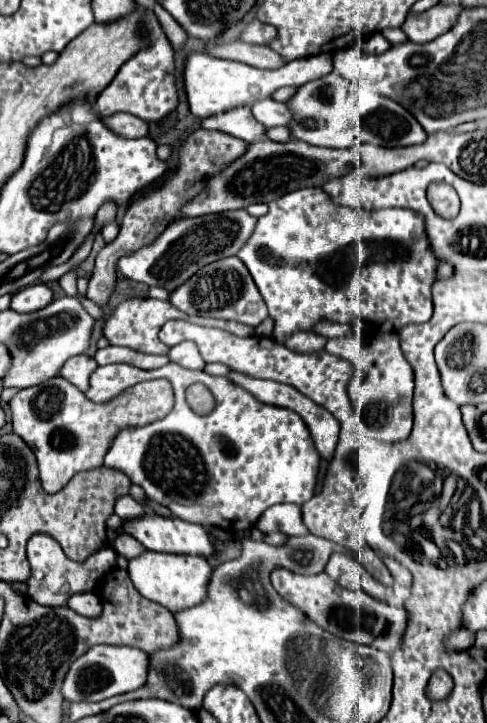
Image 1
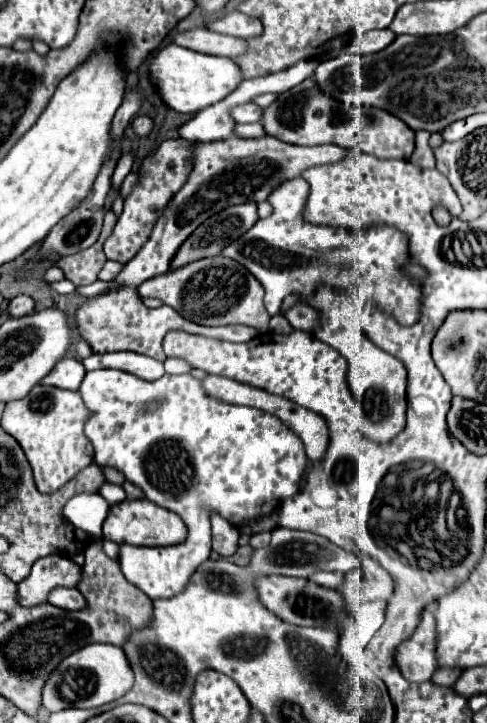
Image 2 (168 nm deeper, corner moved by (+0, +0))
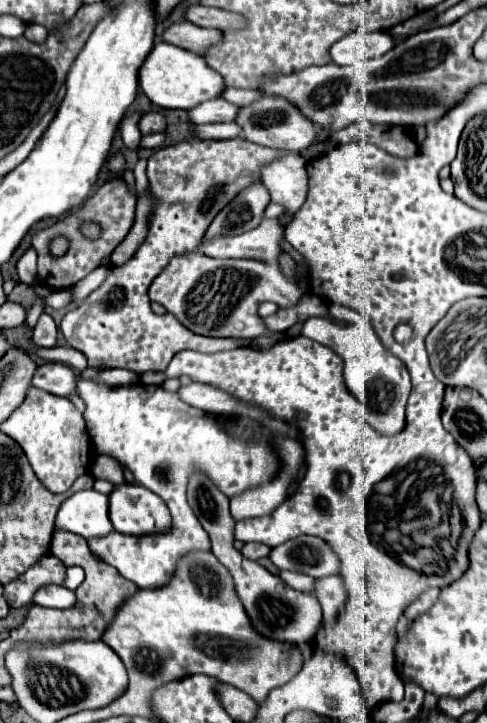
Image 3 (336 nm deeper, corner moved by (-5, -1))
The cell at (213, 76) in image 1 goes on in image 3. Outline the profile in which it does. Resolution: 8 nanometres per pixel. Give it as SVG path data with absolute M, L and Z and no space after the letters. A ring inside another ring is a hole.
M160 42L152 48L146 62L140 66L138 82L144 90L144 94L160 108L176 108L176 110L192 110L202 102L220 98L224 92L224 78L216 74L208 64L204 64L204 58L198 54L172 46L168 42Z

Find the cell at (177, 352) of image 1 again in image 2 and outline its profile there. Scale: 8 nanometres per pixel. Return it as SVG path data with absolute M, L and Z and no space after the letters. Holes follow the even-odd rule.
M167 359L165 361L165 371L169 375L175 375L175 373L189 373L191 367L183 361L183 359Z

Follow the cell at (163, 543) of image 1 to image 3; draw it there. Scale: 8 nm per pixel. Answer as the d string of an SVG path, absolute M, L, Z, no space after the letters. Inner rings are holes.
M138 484L116 486L110 498L110 520L116 532L128 536L164 534L172 528L172 516L164 500Z

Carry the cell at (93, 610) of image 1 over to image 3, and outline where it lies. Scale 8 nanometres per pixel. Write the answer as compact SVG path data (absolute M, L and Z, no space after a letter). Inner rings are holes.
M44 586L36 592L34 602L40 606L48 606L48 608L70 608L76 602L76 594L64 586Z

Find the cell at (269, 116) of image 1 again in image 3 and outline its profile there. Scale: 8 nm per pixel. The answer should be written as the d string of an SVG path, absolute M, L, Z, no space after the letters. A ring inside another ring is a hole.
M216 98L210 102L202 102L194 110L190 110L190 120L194 124L208 124L208 122L232 122L236 120L238 106L232 106L224 98Z

